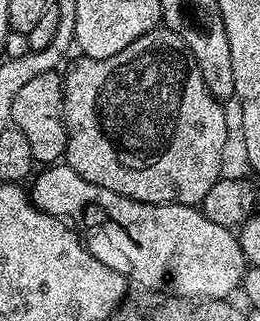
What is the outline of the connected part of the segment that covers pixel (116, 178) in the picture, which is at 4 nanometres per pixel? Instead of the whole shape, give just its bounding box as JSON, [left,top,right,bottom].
[63,25,229,207]

